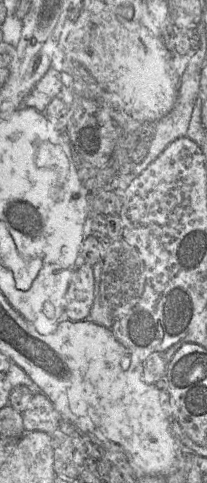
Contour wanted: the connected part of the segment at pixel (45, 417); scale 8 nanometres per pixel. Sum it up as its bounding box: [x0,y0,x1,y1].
[22,390,62,434]

